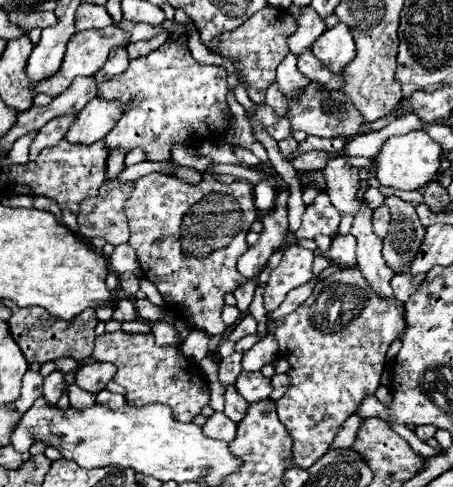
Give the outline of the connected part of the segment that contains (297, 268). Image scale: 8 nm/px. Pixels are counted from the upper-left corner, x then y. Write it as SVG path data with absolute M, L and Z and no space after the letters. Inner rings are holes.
M298 244L284 248L284 258L270 272L270 280L268 280L268 286L264 292L266 312L274 312L284 302L286 294L292 288L298 288L298 286L314 280L312 262L314 262L312 250L306 250Z

